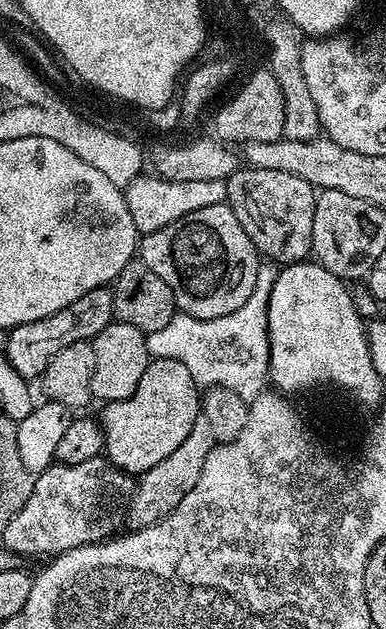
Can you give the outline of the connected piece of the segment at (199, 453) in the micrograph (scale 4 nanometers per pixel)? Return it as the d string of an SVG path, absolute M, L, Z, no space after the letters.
M204 415L197 417L195 427L191 427L187 439L183 439L183 443L179 443L179 447L175 447L175 451L171 451L171 455L167 455L167 459L155 463L155 467L140 474L133 490L133 499L127 518L128 528L135 530L151 527L157 521L164 519L171 511L175 511L175 507L179 507L183 495L187 495L187 491L191 491L191 487L195 487L195 483L199 483L203 463L207 463L207 455L211 455L214 444L211 423L207 423Z

